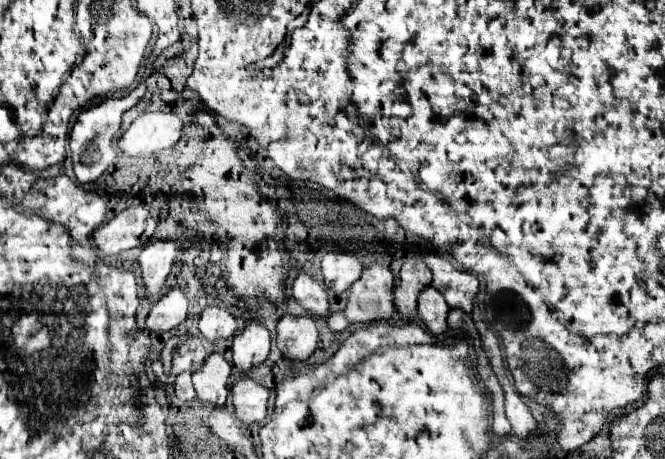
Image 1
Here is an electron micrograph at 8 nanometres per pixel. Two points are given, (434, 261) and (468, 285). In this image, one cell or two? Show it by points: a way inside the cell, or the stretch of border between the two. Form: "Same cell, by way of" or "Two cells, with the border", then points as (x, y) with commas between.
Same cell, by way of (443, 275), (463, 281)

